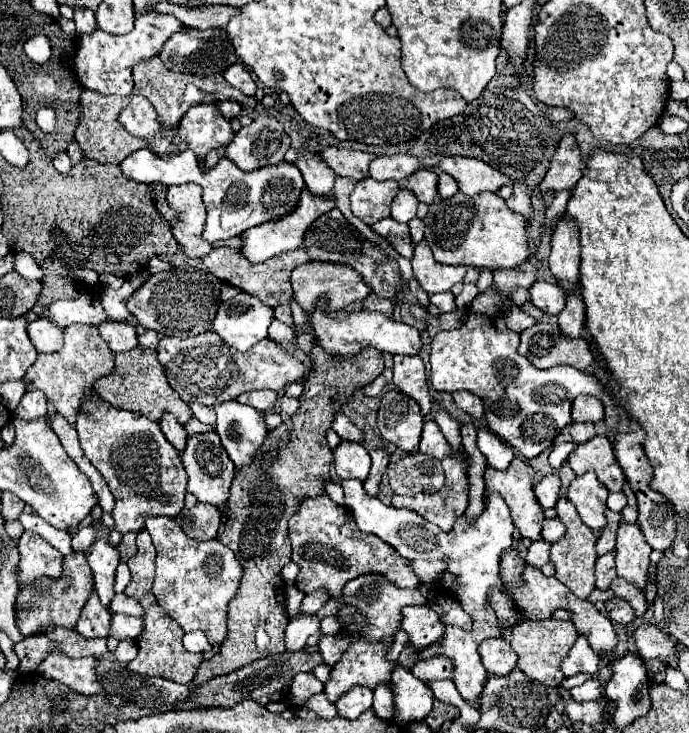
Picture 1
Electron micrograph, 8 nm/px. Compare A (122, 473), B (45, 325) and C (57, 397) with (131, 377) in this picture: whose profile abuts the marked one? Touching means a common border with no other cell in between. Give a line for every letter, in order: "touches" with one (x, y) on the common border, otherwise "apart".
A: touches (122, 407)
B: apart
C: touches (109, 372)

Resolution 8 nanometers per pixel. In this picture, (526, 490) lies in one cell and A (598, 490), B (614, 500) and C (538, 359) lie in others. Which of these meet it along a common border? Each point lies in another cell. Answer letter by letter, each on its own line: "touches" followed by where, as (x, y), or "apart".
A: apart
B: apart
C: apart

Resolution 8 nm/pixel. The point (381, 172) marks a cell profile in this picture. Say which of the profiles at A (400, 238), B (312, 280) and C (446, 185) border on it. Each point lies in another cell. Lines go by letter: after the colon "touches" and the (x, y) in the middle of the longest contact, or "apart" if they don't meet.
A: apart
B: apart
C: apart

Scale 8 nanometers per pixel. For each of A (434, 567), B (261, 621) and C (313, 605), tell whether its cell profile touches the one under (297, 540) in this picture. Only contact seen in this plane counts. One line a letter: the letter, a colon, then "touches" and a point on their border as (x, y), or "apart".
A: touches (412, 571)
B: touches (291, 516)
C: touches (320, 589)

